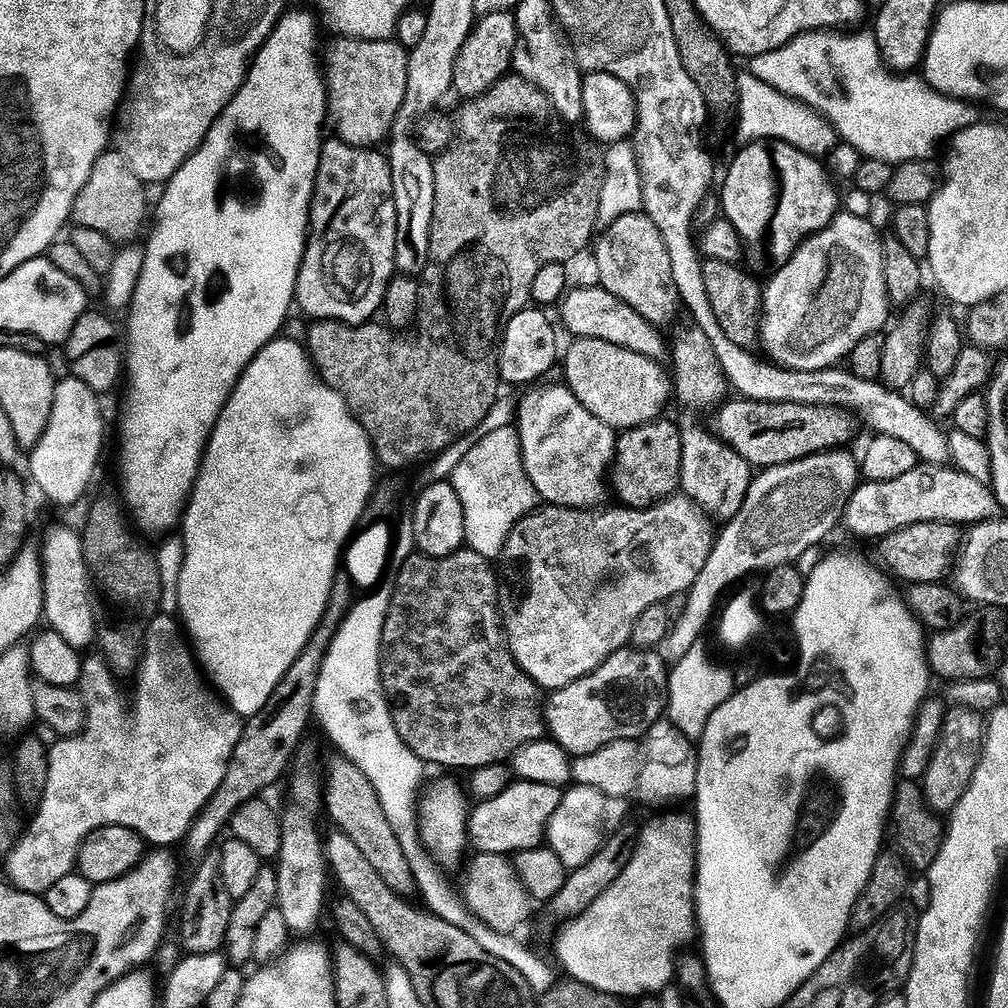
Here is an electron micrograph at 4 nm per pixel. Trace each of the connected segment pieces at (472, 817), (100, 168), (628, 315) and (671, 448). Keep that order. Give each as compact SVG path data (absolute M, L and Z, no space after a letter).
M516 778L488 800L473 803L468 814L468 839L471 847L474 846L476 852L505 854L541 847L547 823L558 807L561 793L557 785Z
M105 150L94 162L82 190L78 190L74 198L71 223L90 226L90 230L98 230L113 242L135 241L144 220L144 191L144 181L126 166L126 158L115 150Z
M598 284L574 289L571 287L561 297L559 308L560 320L573 337L602 338L603 341L644 354L658 363L665 363L669 359L670 348L665 337L663 340L660 334L662 332L630 308L626 302L622 302Z
M665 418L642 426L623 429L616 438L616 452L610 467L610 488L616 491L621 505L629 508L651 508L667 500L680 486L682 438L679 427Z

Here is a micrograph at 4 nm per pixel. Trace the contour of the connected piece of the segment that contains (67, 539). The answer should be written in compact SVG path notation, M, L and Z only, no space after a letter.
M54 526L44 534L44 544L40 546L41 568L43 570L43 619L51 631L61 634L66 644L76 651L85 651L95 641L95 609L91 599L90 581L81 552L80 535L66 526Z

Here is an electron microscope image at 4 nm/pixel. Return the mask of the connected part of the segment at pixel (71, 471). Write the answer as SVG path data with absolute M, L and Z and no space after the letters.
M69 374L56 381L46 430L26 456L33 482L46 499L56 504L74 503L87 490L96 472L100 447L104 444L104 416L100 413L100 400L101 397L76 376Z

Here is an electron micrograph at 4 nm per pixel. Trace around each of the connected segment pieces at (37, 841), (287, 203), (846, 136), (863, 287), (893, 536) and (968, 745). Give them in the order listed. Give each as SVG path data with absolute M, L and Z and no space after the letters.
M157 614L148 621L148 627L144 629L144 651L140 657L140 665L136 667L134 673L136 689L132 692L132 713L129 716L127 710L124 709L124 700L120 697L120 688L116 685L118 683L117 677L112 669L104 663L103 655L95 655L85 655L80 666L78 687L80 689L80 697L84 703L84 726L75 736L61 736L53 739L53 744L51 742L50 747L47 749L49 769L46 775L46 788L42 794L41 802L31 813L32 821L29 824L27 821L20 839L16 841L11 851L3 857L4 872L8 875L5 876L7 883L11 884L13 888L21 888L24 892L44 894L52 890L47 890L47 888L54 887L68 871L70 873L73 871L76 862L76 851L80 849L81 842L95 828L101 828L107 824L126 826L143 836L145 841L152 846L172 846L168 844L174 843L175 840L176 843L183 841L192 824L192 820L203 810L204 804L215 794L219 784L223 781L227 763L230 762L231 751L234 750L235 743L238 742L240 736L241 716L232 708L229 708L223 699L202 679L202 672L198 667L198 661L193 649L190 647L189 641L186 639L185 633L182 631L175 615Z
M293 10L285 11L284 15L277 20L275 26L272 28L272 33L264 39L264 45L256 51L255 56L252 57L248 65L248 73L244 75L244 81L240 83L240 89L230 98L230 102L224 109L221 110L219 116L216 117L215 122L210 126L210 130L204 135L204 141L197 146L194 151L189 154L182 162L182 166L178 166L178 170L170 179L163 185L164 193L160 196L160 201L156 204L156 221L152 224L152 233L148 236L148 244L143 245L144 261L141 266L141 273L138 274L137 285L134 286L132 300L129 302L126 309L128 321L122 324L122 368L126 373L126 380L128 376L128 389L124 392L124 413L120 416L120 488L124 491L122 495L123 503L126 505L127 511L136 519L136 524L144 532L160 532L159 534L168 534L173 531L172 528L181 523L184 506L188 502L188 495L192 492L192 483L196 481L196 474L200 471L200 459L204 457L204 447L208 444L208 435L212 432L214 422L218 418L218 414L222 410L222 406L228 400L229 394L234 390L234 386L238 382L238 378L242 374L242 370L249 362L254 359L256 352L262 345L267 344L269 340L277 335L276 332L284 324L284 319L288 316L288 307L291 309L294 304L294 297L292 291L294 290L294 282L296 281L296 267L300 265L300 259L304 253L304 237L308 230L308 201L312 199L312 183L316 177L316 167L318 166L318 158L320 157L320 145L322 143L322 135L320 131L324 128L324 120L326 124L326 105L328 103L328 95L325 92L325 78L322 75L321 69L317 66L318 56L316 52L316 20L308 12L292 12Z
M860 30L802 32L774 50L751 57L750 71L774 90L808 104L823 115L836 129L839 139L856 147L861 157L882 158L893 166L907 160L929 159L944 139L947 141L977 123L978 116L972 109L975 107L969 101L939 92L919 75L891 71L880 56L874 34L870 30L856 31Z
M845 210L837 211L828 225L822 230L818 230L813 236L807 236L802 243L792 251L792 255L777 267L780 269L769 278L768 284L766 280L762 288L758 344L759 347L764 347L765 354L763 355L767 357L771 363L790 371L800 372L821 371L823 368L839 365L841 361L847 357L848 352L854 350L854 346L858 346L858 342L862 342L862 338L877 335L877 333L889 323L888 310L890 310L890 303L886 281L883 278L883 246L885 241L876 233L876 228L871 222L872 220L867 216L856 217L854 214L850 214Z
M920 522L902 527L898 531L888 532L877 541L875 561L885 568L894 578L904 580L906 584L935 584L949 577L953 558L962 540L962 530L952 523Z
M949 707L943 713L936 745L922 777L924 803L937 814L951 813L952 807L962 798L966 786L972 781L976 763L980 761L980 750L986 724L981 713L972 708Z

